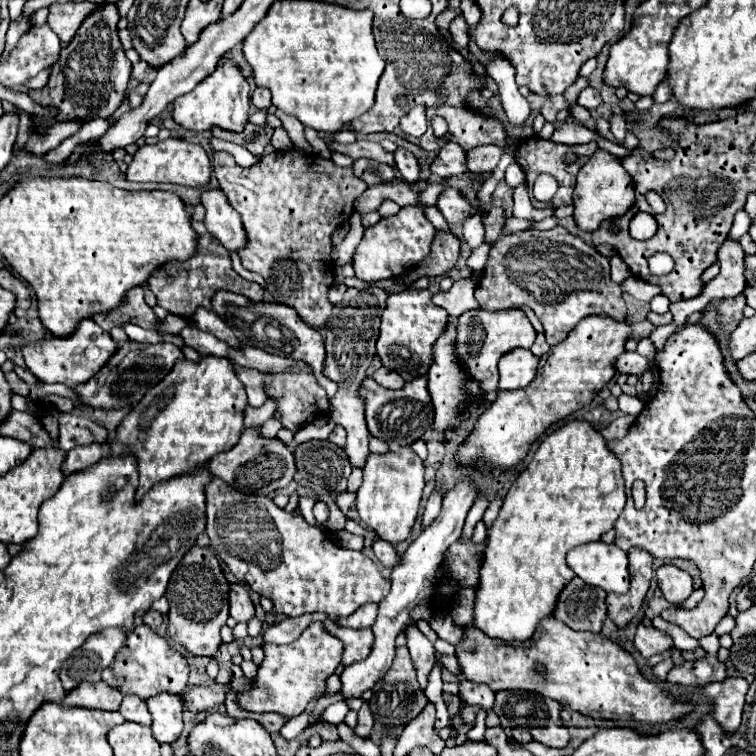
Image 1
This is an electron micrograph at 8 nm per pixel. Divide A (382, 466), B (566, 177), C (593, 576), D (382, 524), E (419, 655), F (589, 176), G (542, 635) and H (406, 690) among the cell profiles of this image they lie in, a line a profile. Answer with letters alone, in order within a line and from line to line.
A D
B
C
E
F
G
H

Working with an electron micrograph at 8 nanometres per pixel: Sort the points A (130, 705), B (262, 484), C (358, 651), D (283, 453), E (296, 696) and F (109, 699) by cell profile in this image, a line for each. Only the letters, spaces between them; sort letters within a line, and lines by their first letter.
A
B D
C
E
F

